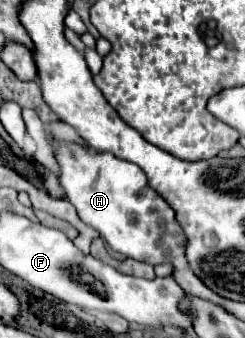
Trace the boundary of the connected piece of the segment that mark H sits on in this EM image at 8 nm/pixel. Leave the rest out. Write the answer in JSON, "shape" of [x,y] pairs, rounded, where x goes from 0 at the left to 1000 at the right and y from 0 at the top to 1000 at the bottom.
{"shape":[[[245,429],[229,447],[229,476],[245,482],[245,500],[253,500],[245,547],[278,595],[310,612],[327,648],[351,666],[384,672],[465,743],[482,743],[506,760],[604,778],[620,790],[661,778],[702,778],[710,766],[702,749],[735,749],[735,754],[759,749],[767,701],[718,648],[718,624],[669,595],[653,571],[637,571],[604,547],[604,524],[588,518],[588,506],[571,506],[571,494],[457,464],[457,453],[392,453],[327,429]]]}

